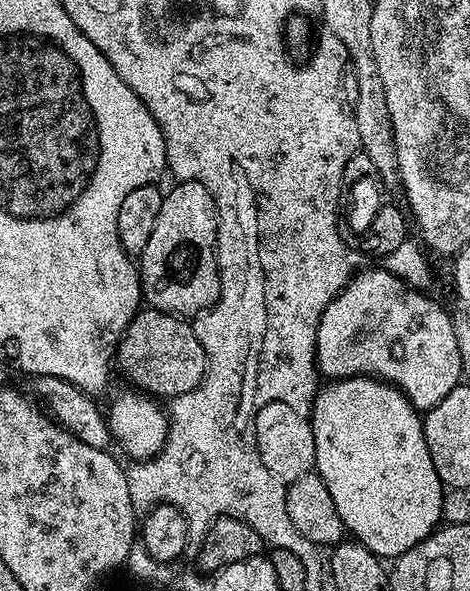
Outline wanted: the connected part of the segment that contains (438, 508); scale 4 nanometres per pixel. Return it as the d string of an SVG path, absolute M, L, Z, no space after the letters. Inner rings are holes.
M347 376L327 384L330 384L327 388L319 387L317 389L314 403L308 412L308 419L312 426L312 438L316 446L314 468L324 482L324 486L328 486L328 494L332 494L332 502L336 502L336 511L340 513L347 533L354 540L379 558L403 556L408 550L412 550L412 546L427 540L444 520L444 485L436 474L436 466L432 466L432 454L428 454L428 442L424 438L422 429L423 417L420 415L419 409L411 404L409 398L400 389L394 387L393 384L386 383L385 380L379 380L373 376Z

